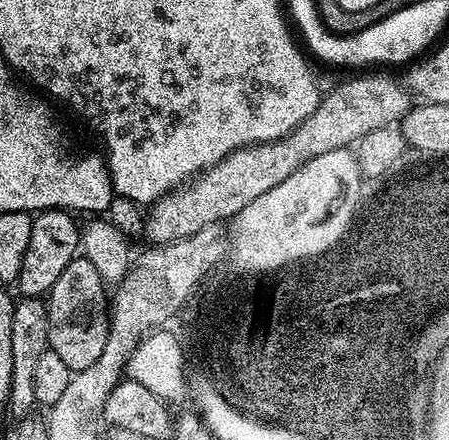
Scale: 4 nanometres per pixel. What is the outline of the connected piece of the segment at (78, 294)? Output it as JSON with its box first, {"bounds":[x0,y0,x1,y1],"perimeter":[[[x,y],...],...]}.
{"bounds":[45,255,109,371],"perimeter":[[[77,255],[71,260],[69,267],[61,271],[57,283],[53,283],[51,292],[46,294],[45,306],[48,315],[48,346],[50,349],[57,355],[61,355],[65,367],[69,367],[72,371],[93,367],[97,359],[101,359],[101,351],[105,351],[109,324],[109,293],[101,275],[97,273],[97,267],[93,267],[93,263],[87,256]]]}

